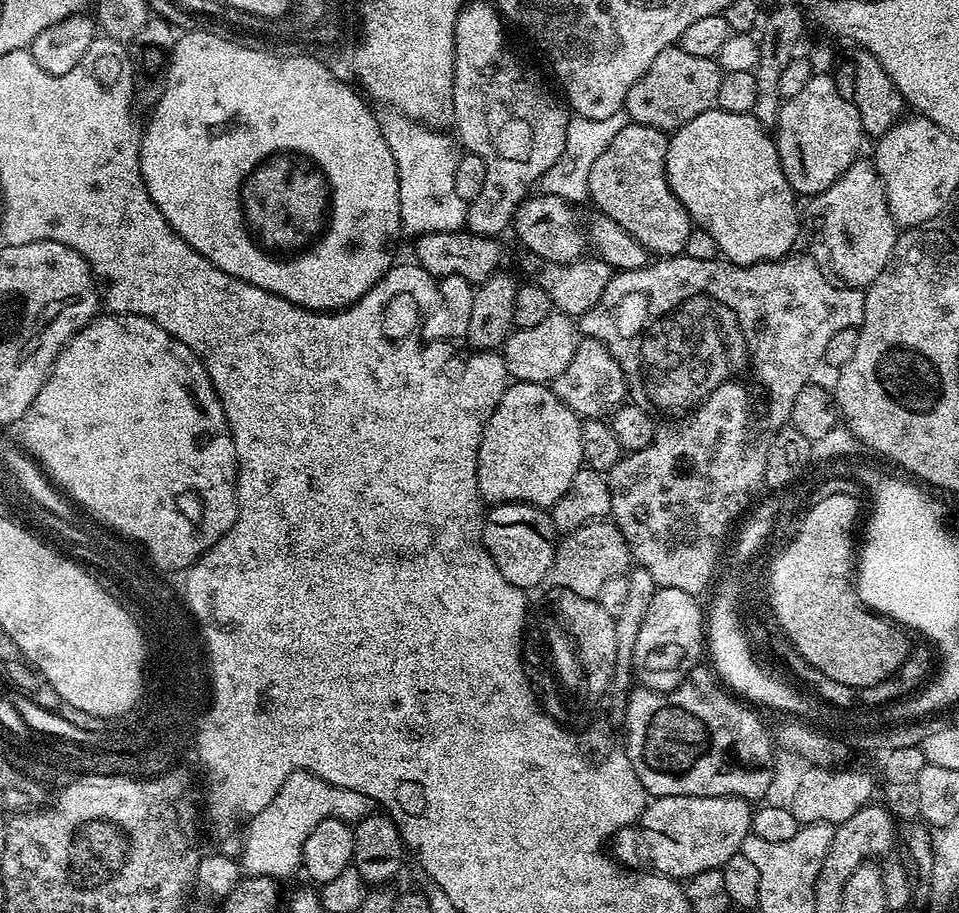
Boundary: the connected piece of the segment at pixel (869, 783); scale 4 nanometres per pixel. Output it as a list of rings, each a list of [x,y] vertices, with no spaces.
[[[808,766],[796,780],[796,789],[792,792],[790,807],[794,818],[801,826],[806,824],[837,825],[846,822],[853,814],[858,814],[867,804],[873,803],[872,791],[876,780],[864,768],[849,766]]]

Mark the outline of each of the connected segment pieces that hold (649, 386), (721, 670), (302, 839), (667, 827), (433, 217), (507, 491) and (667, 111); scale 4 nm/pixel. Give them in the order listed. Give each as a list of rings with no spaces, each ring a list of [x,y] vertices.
[[[804,250],[793,251],[783,260],[763,260],[757,264],[732,264],[723,258],[703,260],[683,254],[656,258],[638,270],[617,271],[613,274],[606,290],[602,290],[602,298],[598,298],[598,302],[594,302],[590,310],[586,310],[578,317],[579,331],[584,336],[598,338],[598,342],[602,342],[610,350],[610,354],[614,354],[618,366],[622,366],[631,403],[642,406],[642,410],[646,410],[662,425],[658,434],[652,437],[650,444],[637,452],[621,455],[620,461],[606,473],[612,503],[611,519],[618,526],[618,530],[622,530],[633,561],[649,571],[657,586],[700,594],[704,587],[708,588],[711,585],[707,557],[712,555],[720,544],[728,520],[734,516],[738,506],[744,504],[750,490],[760,482],[760,478],[754,478],[756,476],[754,472],[750,474],[748,466],[748,476],[752,478],[748,478],[746,482],[748,486],[738,486],[744,484],[740,482],[740,476],[744,474],[740,464],[738,462],[734,464],[734,456],[738,460],[738,454],[734,454],[734,446],[730,444],[730,432],[754,432],[756,440],[764,440],[764,434],[766,440],[773,439],[776,431],[789,423],[790,410],[794,406],[794,398],[798,398],[798,390],[809,384],[813,379],[812,371],[818,366],[821,367],[830,338],[834,338],[838,330],[859,329],[863,317],[864,292],[858,288],[845,288],[829,278],[821,268],[820,261]]]
[[[719,599],[711,603],[706,618],[706,652],[709,657],[712,655],[710,664],[717,677],[749,705],[761,704],[762,707],[773,708],[776,712],[785,712],[788,715],[785,717],[788,718],[812,718],[808,716],[818,715],[820,708],[822,709],[821,701],[807,691],[801,690],[795,683],[779,675],[771,676],[756,661],[756,656],[752,653],[753,645],[750,643],[749,633],[745,625],[744,628],[740,625],[740,620],[742,614],[733,609],[731,601]]]
[[[298,771],[290,774],[286,778],[286,782],[282,782],[282,786],[274,794],[270,806],[266,806],[266,810],[262,810],[257,816],[254,816],[243,833],[243,871],[249,876],[270,876],[273,878],[288,876],[295,868],[297,871],[301,867],[300,855],[302,854],[302,846],[306,842],[310,830],[314,830],[314,826],[318,826],[318,822],[322,822],[323,820],[355,822],[361,816],[373,815],[373,812],[374,802],[366,794],[358,794],[354,790],[346,790],[345,788],[328,784],[321,776],[315,776],[313,772]]]
[[[658,796],[655,797],[645,807],[643,814],[641,814],[638,824],[642,829],[642,844],[646,849],[646,856],[652,859],[652,864],[657,873],[661,876],[670,876],[677,882],[687,881],[689,876],[698,874],[702,870],[714,870],[715,868],[723,868],[726,862],[730,862],[730,858],[734,858],[734,854],[739,852],[742,842],[750,835],[752,830],[752,813],[754,811],[753,805],[749,801],[744,800],[740,796]]]
[[[384,110],[379,113],[380,129],[394,154],[398,166],[398,202],[400,227],[412,238],[427,232],[459,232],[466,224],[466,201],[454,190],[454,170],[458,159],[457,145],[451,135],[427,128],[425,124],[403,116],[400,112]]]
[[[512,382],[509,383],[508,389],[502,394],[502,398],[498,402],[496,409],[488,414],[488,421],[482,430],[480,448],[476,453],[478,454],[478,486],[480,487],[481,497],[483,497],[489,505],[533,504],[535,508],[548,510],[551,509],[554,502],[558,502],[558,498],[562,498],[562,494],[566,494],[566,490],[570,490],[570,482],[574,482],[574,474],[578,474],[578,470],[584,464],[584,451],[582,450],[582,420],[581,417],[574,414],[574,410],[570,410],[570,406],[566,406],[566,402],[562,402],[553,394],[548,384]]]
[[[679,46],[667,48],[650,62],[650,70],[630,86],[623,111],[627,112],[631,123],[671,134],[690,122],[690,118],[698,118],[698,114],[716,107],[721,75],[722,69],[715,59],[697,58],[695,54],[686,54]]]

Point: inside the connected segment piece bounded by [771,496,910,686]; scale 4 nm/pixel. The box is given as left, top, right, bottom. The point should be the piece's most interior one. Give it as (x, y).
(814, 609)

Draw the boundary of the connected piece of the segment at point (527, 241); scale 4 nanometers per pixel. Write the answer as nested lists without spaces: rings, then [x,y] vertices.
[[[530,194],[518,206],[512,215],[511,231],[541,261],[549,264],[569,264],[581,259],[589,247],[590,241],[586,235],[585,225],[580,224],[580,216],[575,207],[563,200],[561,196],[551,194]]]

